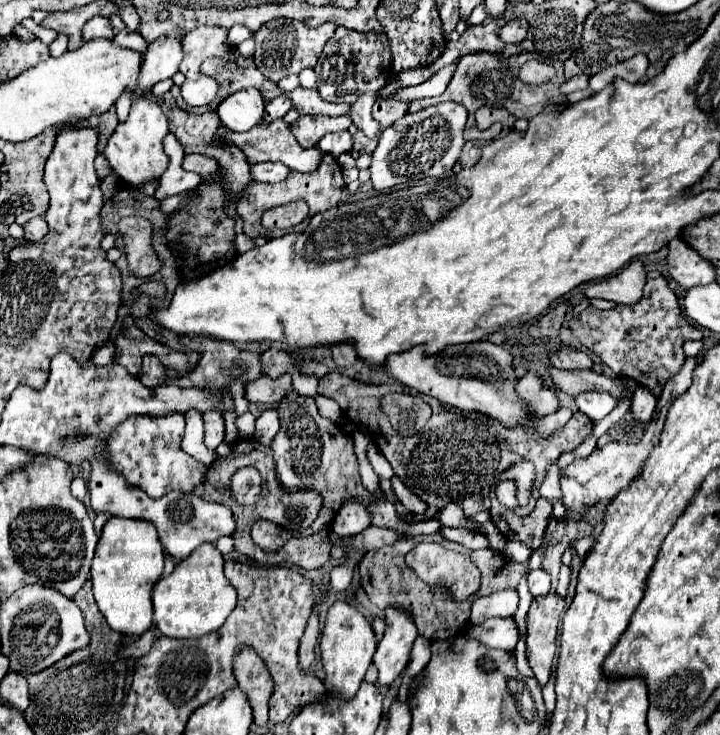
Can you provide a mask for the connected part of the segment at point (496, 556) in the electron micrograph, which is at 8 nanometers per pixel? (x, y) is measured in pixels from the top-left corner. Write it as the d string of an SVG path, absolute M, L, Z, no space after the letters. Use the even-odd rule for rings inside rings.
M490 549L474 553L474 559L482 571L482 595L490 595L502 589L516 589L520 577L528 573L526 563L506 561L500 553Z

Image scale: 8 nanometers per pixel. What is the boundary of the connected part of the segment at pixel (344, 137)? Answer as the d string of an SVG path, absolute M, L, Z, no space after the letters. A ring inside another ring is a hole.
M340 131L340 133L328 133L318 141L318 147L326 153L334 153L334 157L350 151L352 147L352 135L348 131Z

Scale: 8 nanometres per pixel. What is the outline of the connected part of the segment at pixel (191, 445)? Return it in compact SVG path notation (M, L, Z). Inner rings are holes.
M188 409L184 413L186 417L186 433L182 439L182 451L200 461L202 465L212 465L218 455L206 455L206 445L204 445L204 421L200 411Z

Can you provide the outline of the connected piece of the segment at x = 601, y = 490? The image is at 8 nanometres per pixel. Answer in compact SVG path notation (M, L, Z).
M688 357L686 363L682 365L682 369L678 371L678 375L674 375L664 391L662 391L662 397L656 405L656 411L654 411L654 417L644 433L644 437L634 443L634 445L628 445L628 443L606 443L606 447L602 449L594 449L592 455L584 457L584 459L574 459L564 471L562 471L562 477L560 477L560 485L562 485L562 493L564 493L564 507L576 515L584 515L590 507L598 505L600 501L604 499L614 499L624 487L628 487L634 477L638 477L638 473L642 473L642 467L652 451L652 447L658 445L658 439L660 439L660 433L662 433L662 425L666 421L666 415L668 415L668 409L672 407L674 399L684 393L688 387L690 387L690 381L692 381L692 371L694 367L698 365L696 357Z

